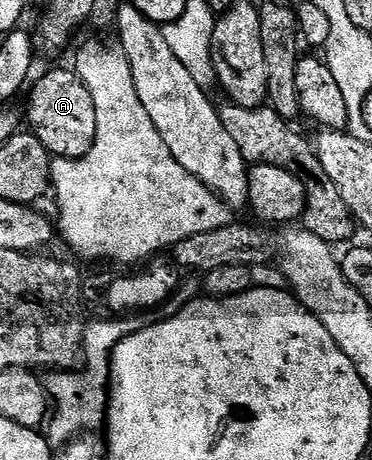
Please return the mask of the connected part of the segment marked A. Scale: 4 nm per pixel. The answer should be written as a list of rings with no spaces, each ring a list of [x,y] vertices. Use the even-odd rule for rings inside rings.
[[[72,69],[49,70],[37,83],[32,83],[29,94],[27,126],[33,135],[47,148],[53,158],[82,158],[91,152],[95,144],[95,100]]]

